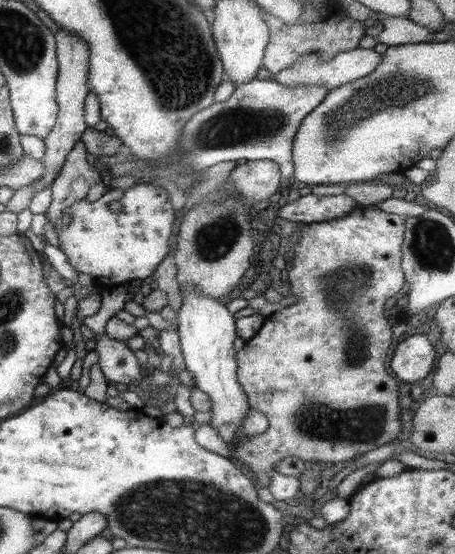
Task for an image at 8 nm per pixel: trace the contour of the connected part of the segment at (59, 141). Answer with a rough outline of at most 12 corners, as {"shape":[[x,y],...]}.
{"shape":[[64,28],[55,34],[59,76],[55,126],[45,139],[45,172],[50,188],[66,154],[89,128],[90,48]]}

